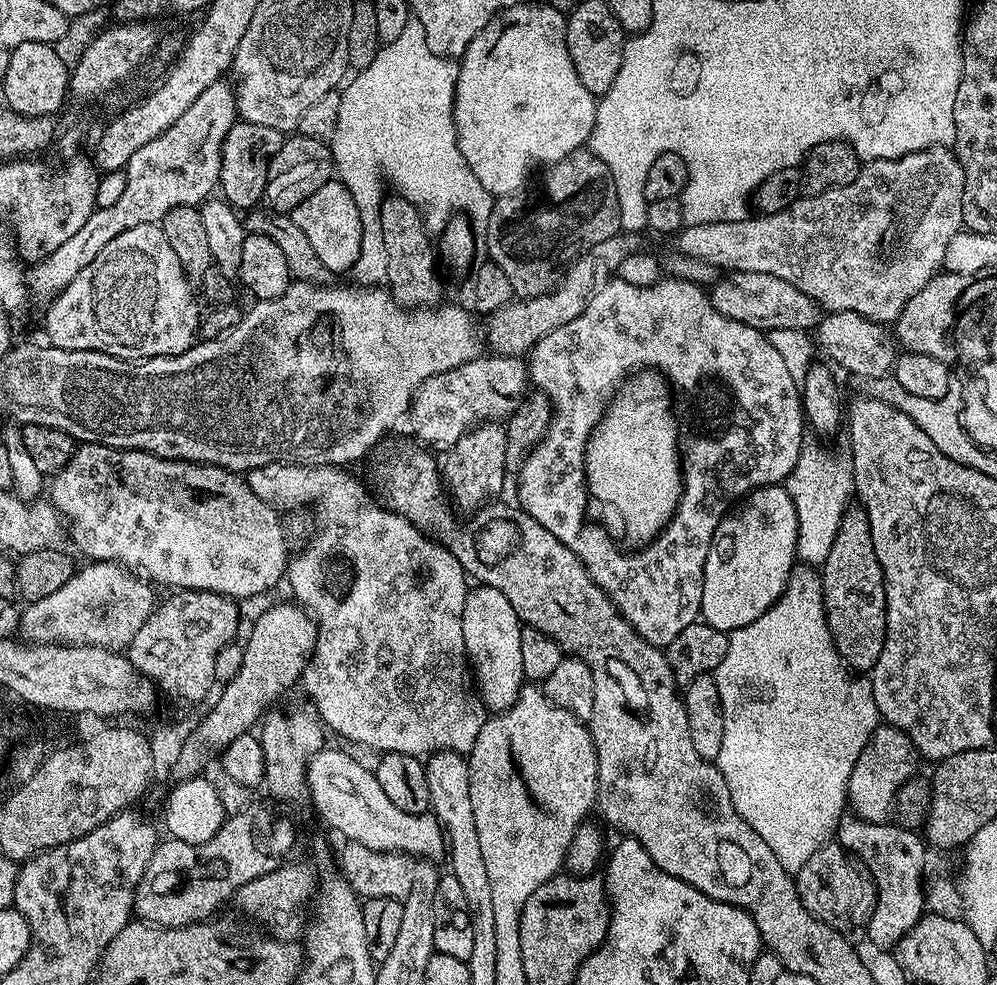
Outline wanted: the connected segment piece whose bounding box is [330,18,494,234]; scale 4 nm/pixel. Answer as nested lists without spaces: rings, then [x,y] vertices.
[[[412,18],[406,30],[402,30],[394,42],[381,47],[370,66],[357,71],[352,76],[353,80],[349,79],[343,85],[338,106],[338,126],[330,141],[332,163],[335,175],[346,186],[346,190],[350,190],[354,206],[358,206],[365,230],[377,227],[380,202],[386,195],[384,176],[396,187],[393,189],[397,193],[407,196],[408,201],[420,209],[429,233],[443,232],[457,214],[467,217],[473,229],[487,229],[494,198],[482,186],[482,182],[474,178],[474,170],[470,170],[466,158],[462,158],[456,137],[454,106],[459,73],[459,63],[452,58],[445,59],[432,50],[426,42],[422,26]]]

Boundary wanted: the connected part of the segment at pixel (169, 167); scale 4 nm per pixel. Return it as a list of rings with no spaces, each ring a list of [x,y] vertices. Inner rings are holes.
[[[227,79],[216,80],[203,90],[193,105],[169,129],[153,141],[147,142],[140,150],[134,151],[126,167],[126,190],[122,190],[118,202],[114,206],[97,208],[90,218],[73,234],[54,254],[45,260],[33,263],[27,269],[28,290],[33,297],[43,302],[51,301],[106,246],[106,242],[114,242],[118,234],[143,224],[160,224],[170,210],[178,206],[203,205],[217,191],[220,182],[220,151],[226,134],[237,123],[236,94]]]

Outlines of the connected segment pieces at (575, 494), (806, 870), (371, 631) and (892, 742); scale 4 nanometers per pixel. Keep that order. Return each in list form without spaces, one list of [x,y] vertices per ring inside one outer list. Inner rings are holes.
[[[613,278],[609,284],[601,283],[588,299],[584,313],[574,318],[574,322],[558,326],[558,330],[539,340],[527,353],[526,363],[531,387],[544,392],[552,404],[552,421],[548,432],[528,453],[518,473],[520,481],[516,484],[516,492],[520,495],[519,507],[530,514],[534,522],[546,526],[546,530],[566,546],[566,550],[574,552],[590,578],[594,578],[596,585],[608,595],[620,616],[630,622],[638,635],[656,648],[667,649],[668,644],[686,630],[686,626],[701,619],[706,554],[722,518],[728,515],[737,501],[754,489],[787,481],[806,446],[806,421],[797,377],[790,374],[782,354],[770,346],[761,329],[734,322],[726,318],[726,314],[718,314],[712,305],[711,295],[699,283],[687,278],[662,278],[650,286],[630,286],[630,282],[619,278]],[[637,370],[655,370],[667,377],[673,389],[681,388],[686,395],[697,396],[704,405],[694,405],[693,414],[708,417],[705,420],[688,420],[685,424],[683,421],[678,436],[682,487],[680,504],[672,515],[672,521],[649,544],[625,550],[612,541],[607,527],[596,522],[584,524],[584,515],[587,517],[590,512],[584,455],[588,439],[596,423],[604,417],[604,409],[618,385]]]
[[[833,842],[814,850],[814,854],[810,854],[810,862],[806,862],[806,866],[802,866],[802,870],[794,874],[802,906],[806,906],[806,910],[826,926],[838,930],[847,940],[853,942],[859,941],[859,936],[861,939],[865,935],[874,903],[873,893],[865,877],[858,868],[856,873],[855,867],[857,865],[850,859],[849,853],[839,843]]]
[[[272,464],[258,466],[246,473],[246,482],[258,498],[262,498],[270,507],[277,510],[300,508],[303,504],[312,507],[312,516],[316,519],[316,533],[312,541],[289,559],[286,569],[286,584],[292,587],[291,599],[299,604],[316,622],[316,645],[308,663],[304,665],[302,688],[308,691],[307,699],[315,706],[325,729],[337,732],[364,748],[373,748],[376,754],[401,752],[407,756],[423,757],[439,750],[467,754],[472,751],[474,742],[478,742],[478,733],[486,719],[484,703],[480,701],[474,687],[474,677],[470,671],[468,654],[464,650],[462,638],[462,606],[470,587],[469,577],[464,567],[454,558],[454,554],[443,544],[429,538],[406,518],[397,512],[381,506],[375,499],[370,500],[360,489],[351,471],[340,466],[308,466],[307,464]]]
[[[877,726],[848,779],[846,800],[851,811],[862,820],[875,824],[889,823],[895,806],[895,796],[911,776],[917,775],[918,753],[913,744],[906,743],[902,730],[891,726]]]

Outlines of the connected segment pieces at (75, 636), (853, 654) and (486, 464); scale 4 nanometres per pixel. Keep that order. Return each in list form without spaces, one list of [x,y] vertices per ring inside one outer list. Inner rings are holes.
[[[107,560],[91,561],[77,569],[61,589],[49,597],[31,601],[18,620],[17,637],[25,643],[63,643],[68,646],[107,648],[108,651],[123,651],[140,629],[140,623],[148,617],[156,605],[155,589],[143,579],[124,569],[120,564]]]
[[[852,506],[845,512],[834,546],[830,546],[830,554],[824,559],[820,584],[824,588],[826,622],[838,654],[849,669],[860,674],[871,673],[878,662],[878,654],[882,654],[888,607],[882,566],[878,566],[878,554],[874,554],[868,516],[863,508]]]
[[[485,422],[470,432],[464,432],[462,438],[452,449],[443,453],[442,456],[442,479],[446,485],[447,491],[452,492],[468,508],[479,509],[481,506],[489,503],[504,488],[504,478],[506,478],[506,432],[499,423]]]

